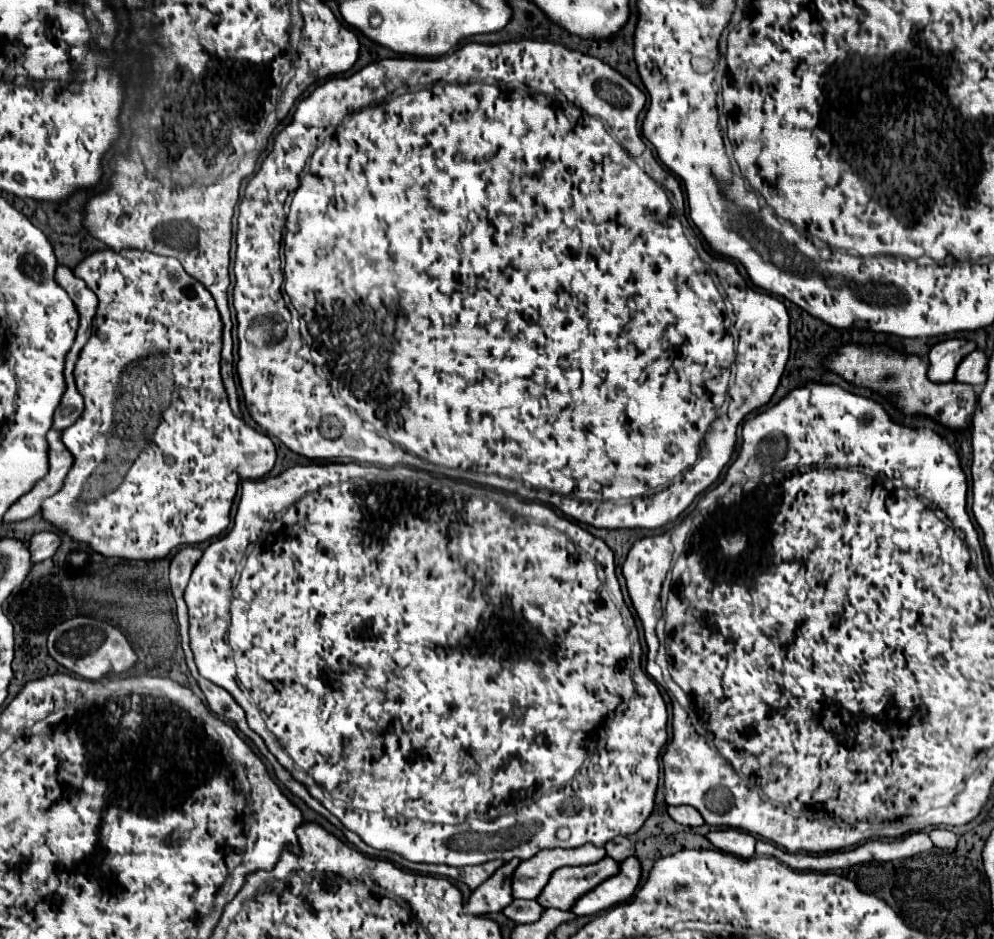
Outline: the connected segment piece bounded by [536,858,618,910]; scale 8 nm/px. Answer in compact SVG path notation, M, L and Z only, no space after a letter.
M602 858L596 864L576 866L576 868L562 868L550 876L546 890L536 898L542 908L558 908L570 910L572 904L594 886L604 882L606 878L618 872L618 862L612 858Z

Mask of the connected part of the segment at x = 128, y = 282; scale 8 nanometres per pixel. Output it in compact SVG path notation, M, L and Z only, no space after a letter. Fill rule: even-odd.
M110 248L98 250L88 258L84 258L72 272L78 278L82 278L86 286L98 296L98 310L92 322L92 336L82 348L74 368L76 388L84 398L84 412L60 436L62 444L66 444L66 448L74 456L74 464L60 492L56 492L54 496L46 498L46 502L42 502L40 506L42 518L58 526L60 532L66 534L72 542L86 544L94 552L102 554L104 558L124 558L124 560L162 560L178 546L194 546L222 534L230 522L230 510L232 510L232 502L238 486L244 480L258 480L274 468L276 446L264 432L250 428L244 420L236 418L230 410L228 396L220 376L222 320L212 294L206 290L202 282L186 274L186 270L178 260L158 256L152 252L140 252L140 250L120 250L120 252L114 252Z

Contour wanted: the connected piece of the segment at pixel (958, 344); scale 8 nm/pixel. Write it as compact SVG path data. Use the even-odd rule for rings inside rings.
M948 338L932 346L928 376L932 382L952 382L956 366L976 350L976 342L966 338Z

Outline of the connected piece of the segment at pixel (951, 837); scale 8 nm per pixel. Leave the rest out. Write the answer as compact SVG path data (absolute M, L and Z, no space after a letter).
M946 828L930 830L928 836L930 836L930 840L932 840L932 844L934 844L936 848L954 848L956 842L958 842L958 836L956 836L954 832L946 830Z

